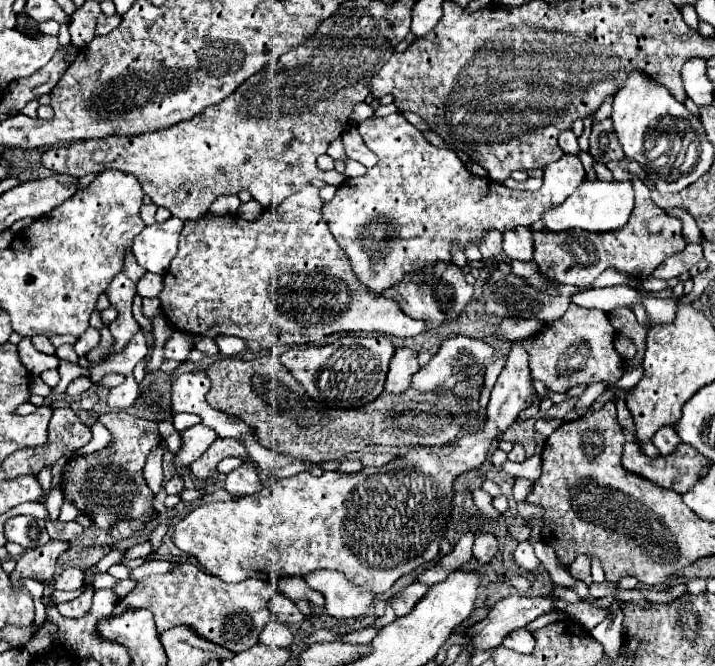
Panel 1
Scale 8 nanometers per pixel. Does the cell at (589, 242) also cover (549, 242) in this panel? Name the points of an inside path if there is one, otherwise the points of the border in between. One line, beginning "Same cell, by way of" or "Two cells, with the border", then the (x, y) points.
Same cell, by way of (568, 236)

